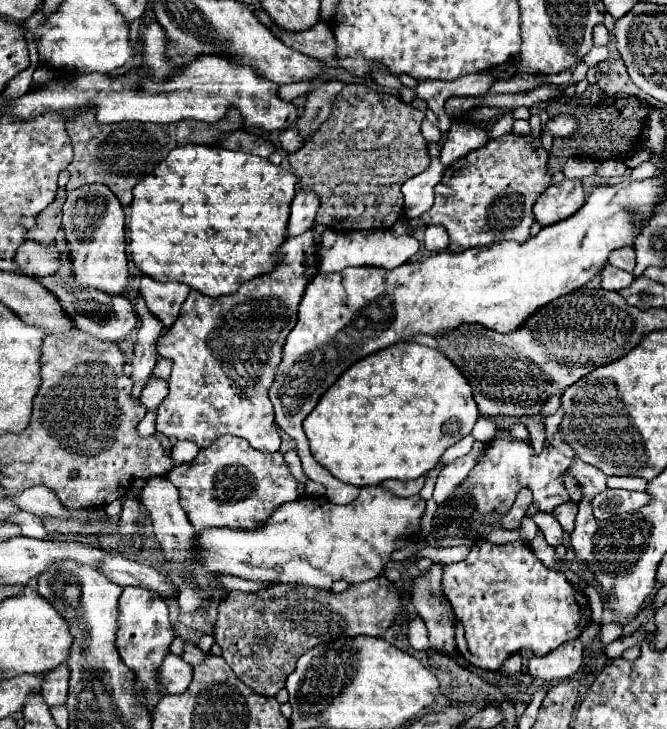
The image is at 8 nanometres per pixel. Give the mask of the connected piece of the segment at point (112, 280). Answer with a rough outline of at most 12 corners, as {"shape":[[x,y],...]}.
{"shape":[[104,184],[68,192],[70,280],[122,296],[124,210]]}

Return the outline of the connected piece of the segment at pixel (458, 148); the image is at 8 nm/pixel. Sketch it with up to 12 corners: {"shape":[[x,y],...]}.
{"shape":[[454,122],[438,160],[452,164],[488,142],[486,130]]}

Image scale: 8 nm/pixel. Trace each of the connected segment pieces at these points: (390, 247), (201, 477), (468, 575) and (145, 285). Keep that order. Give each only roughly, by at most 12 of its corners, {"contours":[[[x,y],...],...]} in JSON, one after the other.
{"contours":[[[388,230],[344,232],[320,246],[320,272],[396,268],[420,244]],[[222,436],[170,470],[204,528],[262,526],[298,498],[280,452]],[[526,542],[444,568],[466,662],[502,670],[590,624]],[[142,276],[140,294],[166,328],[176,322],[190,288]]]}

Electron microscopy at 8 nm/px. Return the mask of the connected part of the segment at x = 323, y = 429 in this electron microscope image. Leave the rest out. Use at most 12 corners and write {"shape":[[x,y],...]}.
{"shape":[[400,342],[304,418],[346,484],[414,480],[472,432],[468,380]]}

